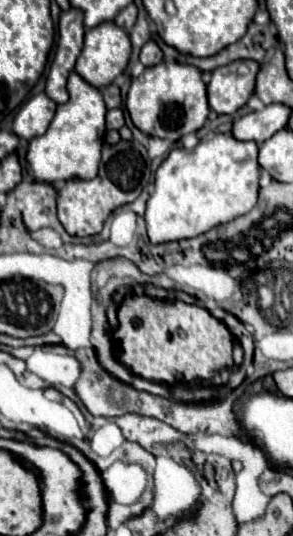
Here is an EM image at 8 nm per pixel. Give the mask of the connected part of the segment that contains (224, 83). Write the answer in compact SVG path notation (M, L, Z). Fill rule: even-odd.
M253 60L231 62L229 66L217 68L207 84L211 110L217 114L233 114L245 106L255 90L257 70L259 66Z

